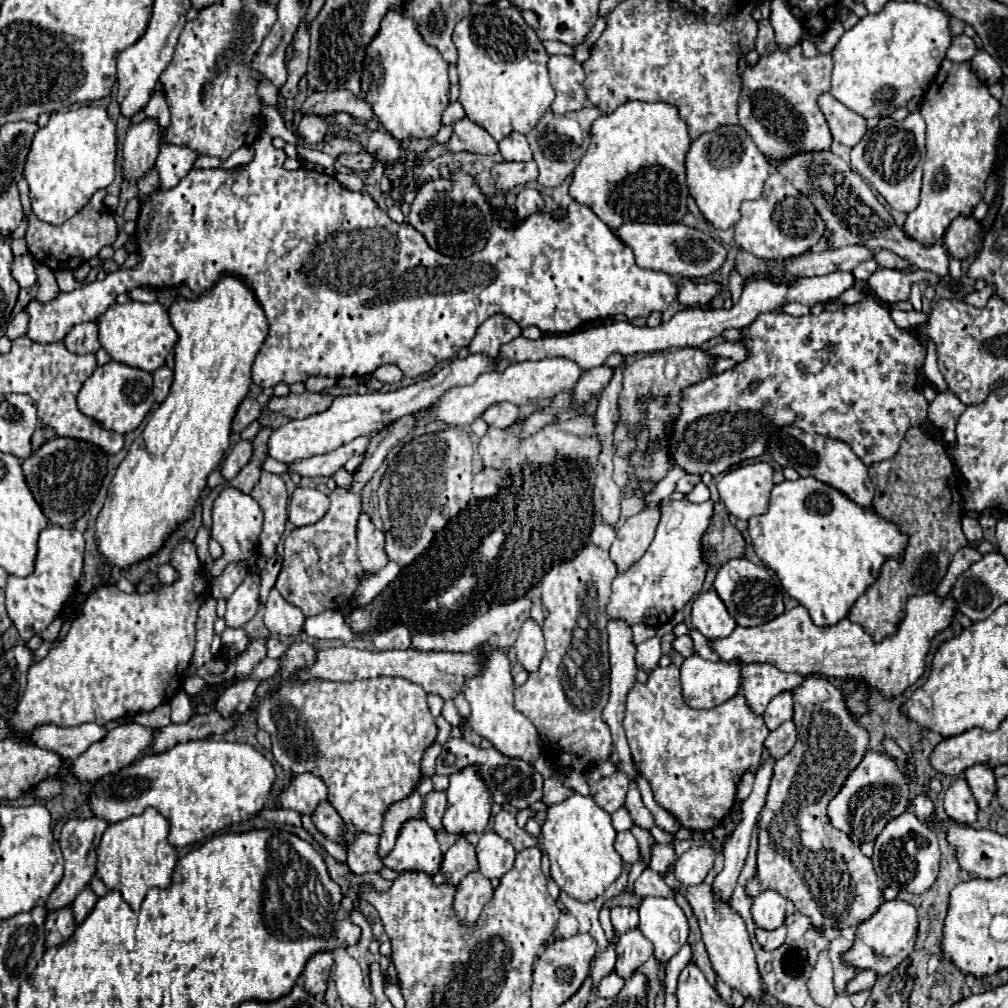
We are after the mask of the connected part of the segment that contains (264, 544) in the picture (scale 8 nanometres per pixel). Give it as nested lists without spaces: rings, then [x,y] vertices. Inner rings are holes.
[[[262,472],[260,482],[254,486],[250,496],[260,504],[264,512],[264,528],[260,532],[260,542],[258,542],[258,552],[264,558],[270,558],[276,554],[276,544],[284,532],[286,524],[286,502],[288,502],[288,492],[284,482],[270,472]]]

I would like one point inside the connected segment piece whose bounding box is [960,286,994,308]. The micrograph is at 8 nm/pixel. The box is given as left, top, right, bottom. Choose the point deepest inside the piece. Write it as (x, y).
(978, 298)

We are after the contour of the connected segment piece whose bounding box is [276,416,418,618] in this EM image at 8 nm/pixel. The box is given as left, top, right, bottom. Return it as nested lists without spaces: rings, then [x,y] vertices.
[[[402,416],[384,430],[372,434],[368,450],[362,464],[352,474],[352,486],[336,488],[330,494],[330,510],[322,520],[310,526],[294,528],[284,542],[284,566],[276,580],[278,592],[294,606],[298,606],[304,616],[316,616],[324,610],[340,610],[354,594],[364,570],[356,558],[356,522],[362,512],[362,490],[374,476],[376,468],[382,464],[386,454],[396,446],[406,434],[418,426],[416,416]]]

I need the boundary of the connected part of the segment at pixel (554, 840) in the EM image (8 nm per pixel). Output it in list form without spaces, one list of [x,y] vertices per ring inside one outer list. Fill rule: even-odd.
[[[574,794],[568,800],[554,804],[548,808],[548,820],[542,826],[542,838],[544,838],[544,850],[550,856],[550,874],[552,880],[574,900],[580,902],[592,902],[594,898],[602,896],[604,890],[622,874],[622,858],[614,850],[614,840],[616,840],[616,830],[612,828],[610,814],[602,810],[592,796],[582,796]]]

